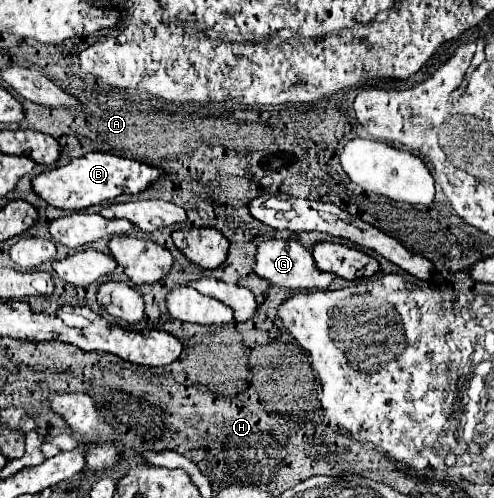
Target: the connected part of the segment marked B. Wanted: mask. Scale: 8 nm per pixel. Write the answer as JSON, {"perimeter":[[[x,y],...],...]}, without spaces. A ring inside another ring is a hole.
{"perimeter":[[[91,152],[69,162],[67,166],[39,174],[33,180],[33,190],[51,206],[57,206],[63,210],[85,210],[89,206],[113,200],[121,194],[143,192],[165,176],[167,176],[165,170],[149,166],[139,160],[131,160],[131,158],[123,158],[123,156],[115,156],[107,152]]]}

